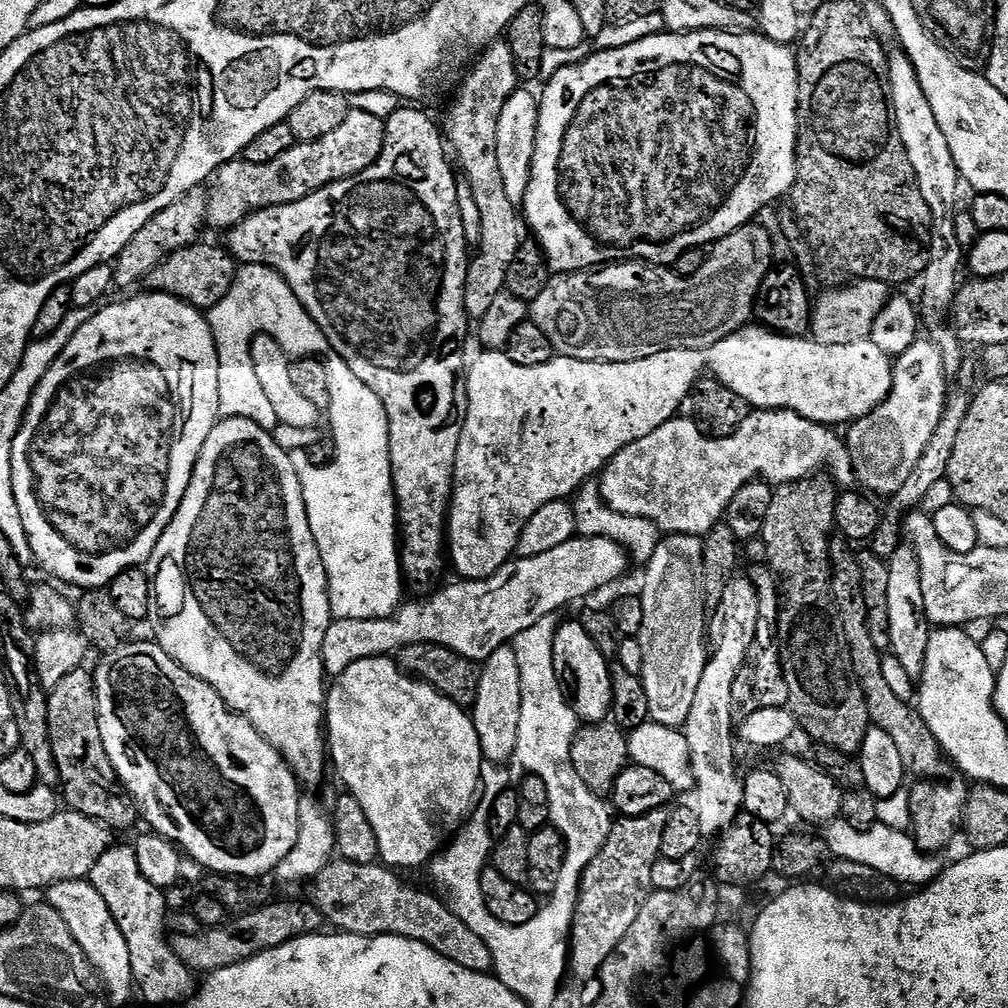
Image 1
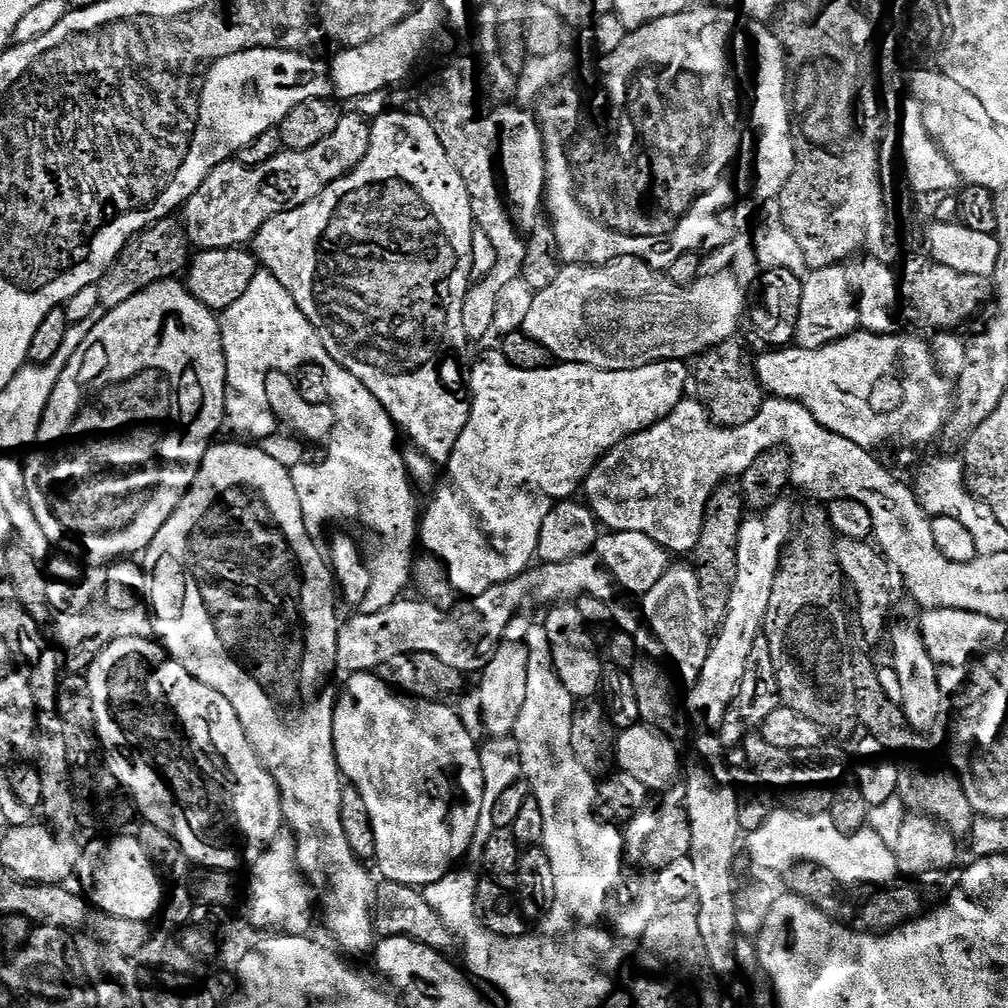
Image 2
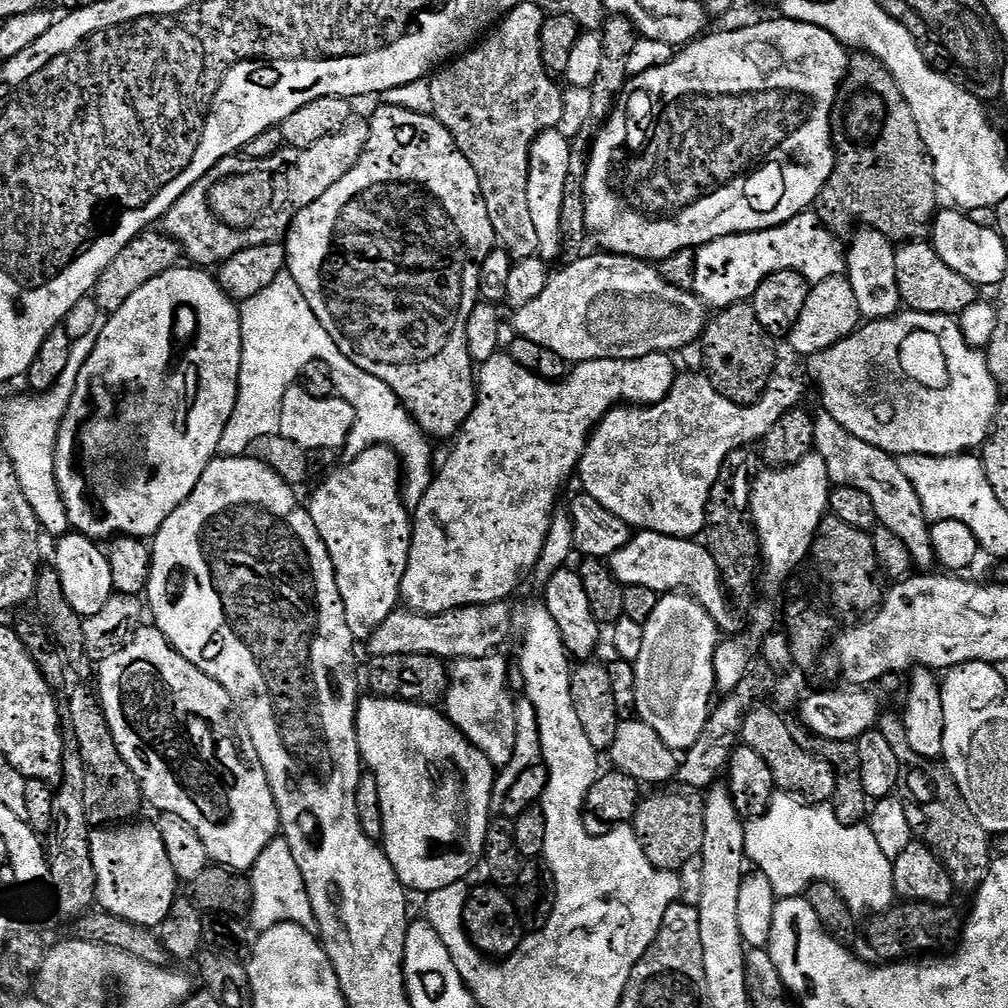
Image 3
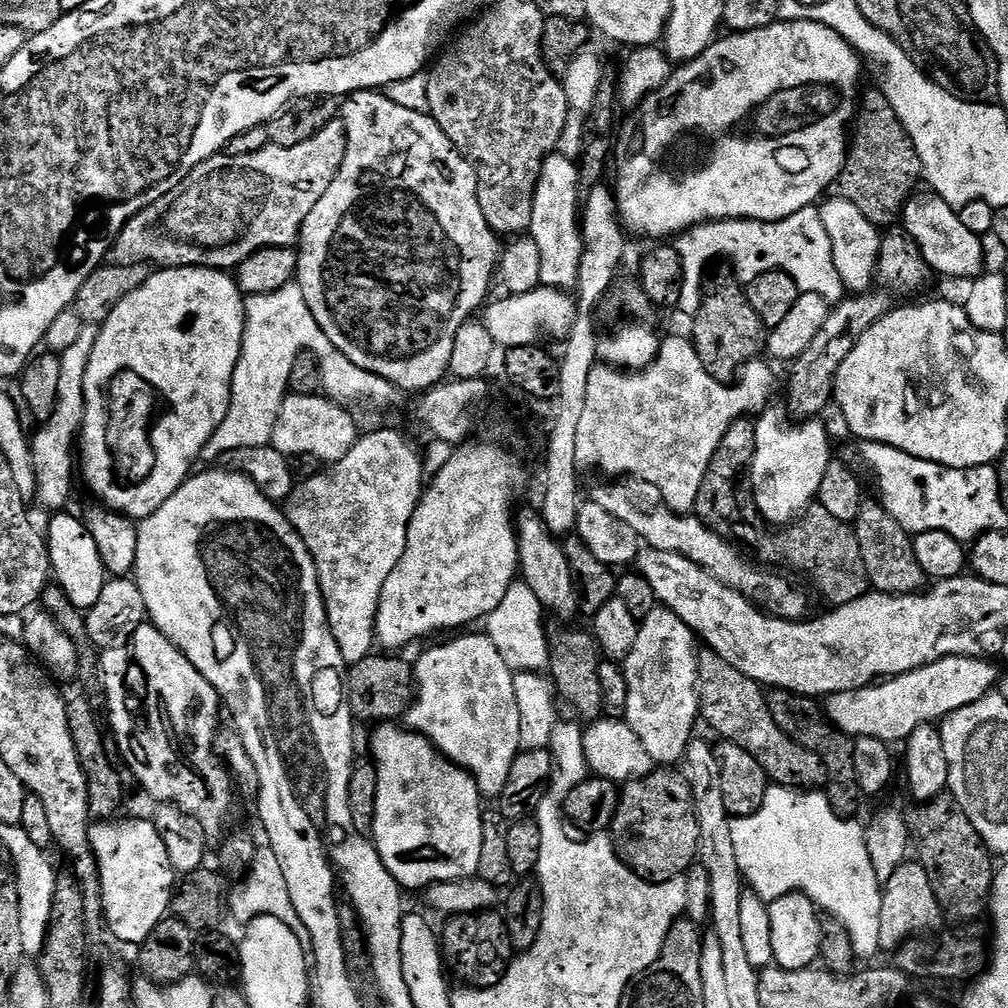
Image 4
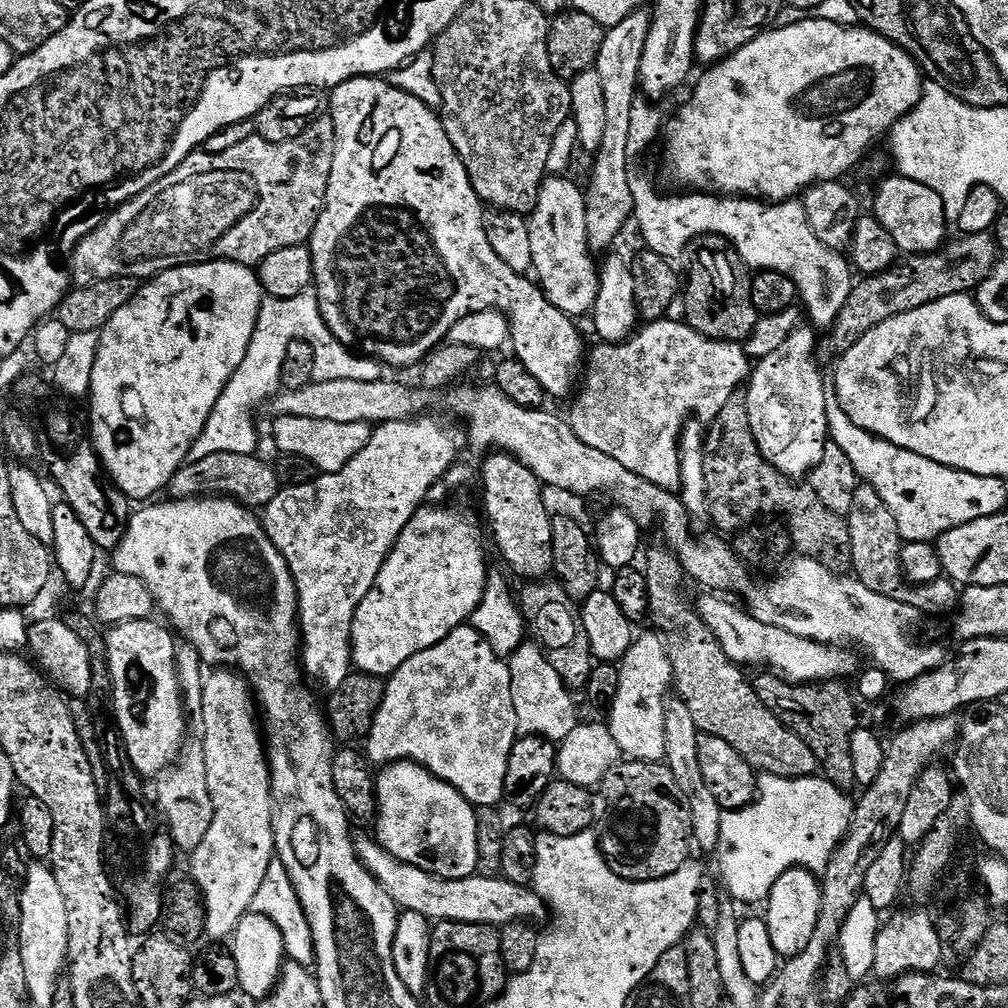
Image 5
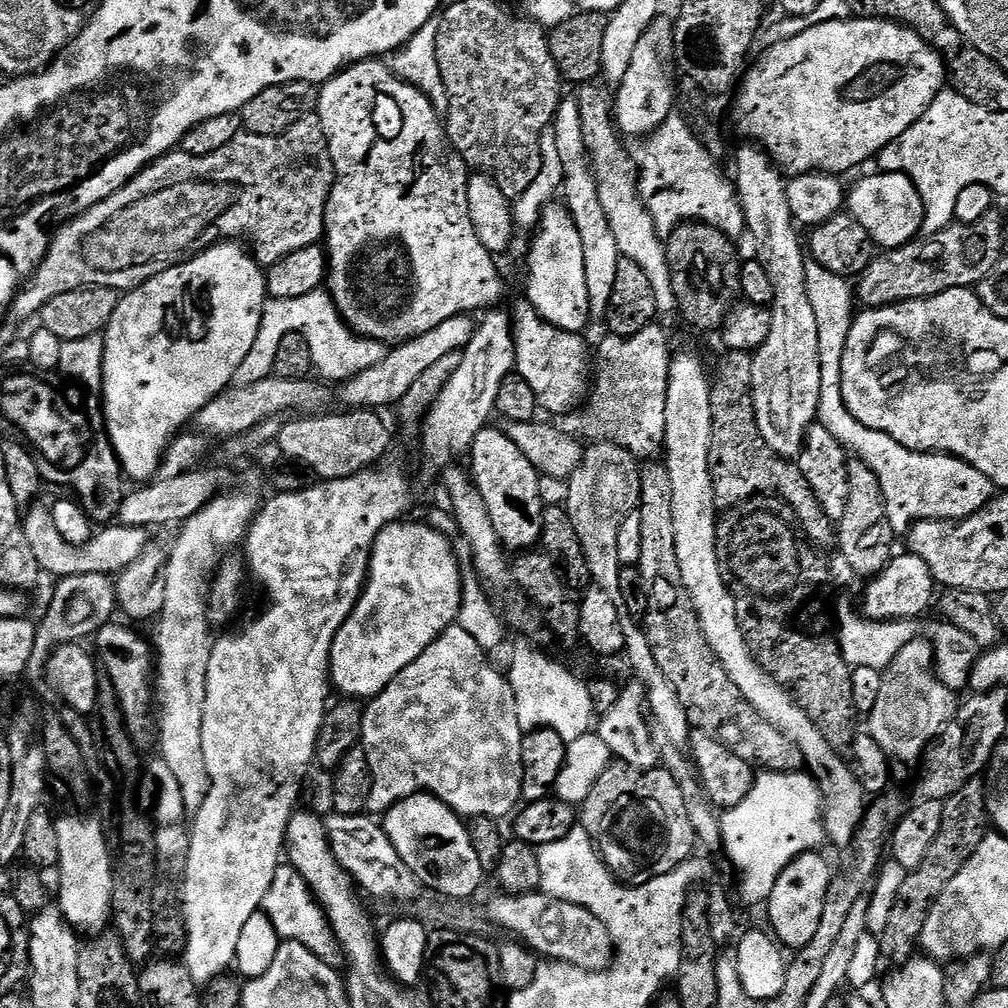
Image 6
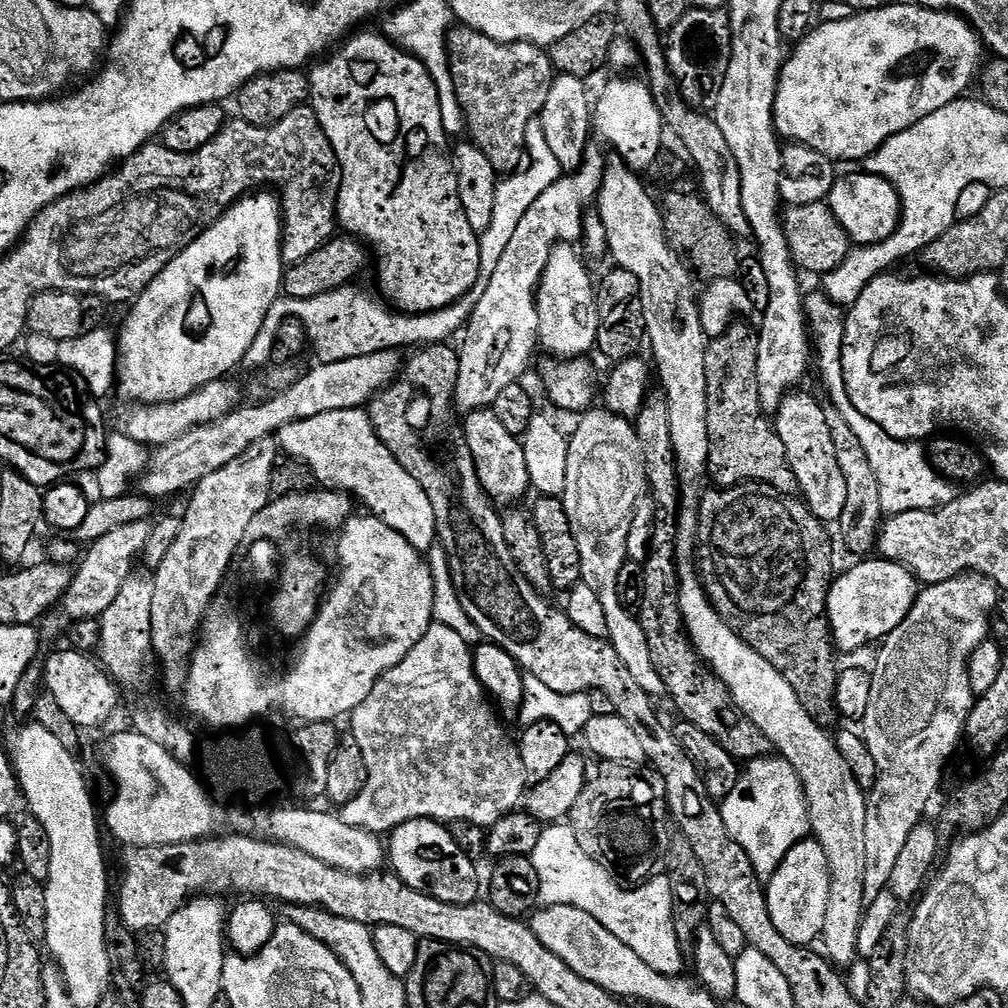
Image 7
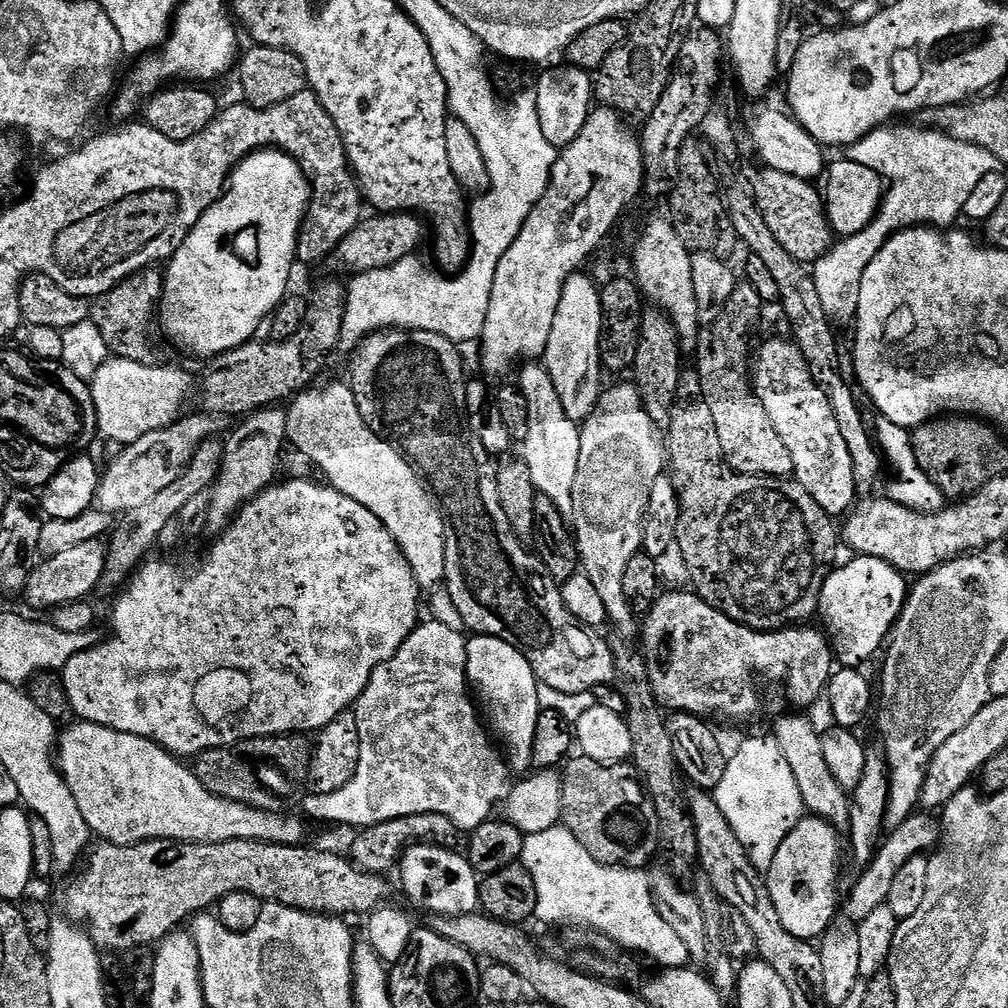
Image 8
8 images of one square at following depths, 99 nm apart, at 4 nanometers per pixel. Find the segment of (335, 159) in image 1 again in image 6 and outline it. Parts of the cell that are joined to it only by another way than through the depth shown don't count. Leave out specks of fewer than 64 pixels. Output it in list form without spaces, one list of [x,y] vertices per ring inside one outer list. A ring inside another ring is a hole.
[[[316,114],[305,115],[303,120],[300,120],[294,126],[290,126],[290,130],[286,130],[277,136],[259,136],[253,132],[243,131],[234,138],[234,142],[222,146],[222,150],[218,150],[214,154],[191,156],[183,150],[173,150],[162,159],[155,160],[154,163],[141,170],[133,180],[128,181],[126,186],[122,186],[122,190],[110,194],[110,198],[98,202],[98,206],[88,208],[82,215],[75,216],[73,220],[67,221],[55,229],[48,245],[48,253],[44,255],[44,260],[36,269],[32,279],[17,291],[16,299],[12,301],[10,316],[13,316],[16,320],[28,320],[31,316],[33,319],[42,311],[44,304],[50,302],[50,298],[58,298],[58,294],[66,294],[70,290],[78,290],[85,286],[117,290],[137,288],[139,284],[145,284],[150,278],[154,278],[179,264],[185,264],[187,260],[194,259],[199,252],[205,252],[207,248],[211,248],[214,244],[227,241],[229,238],[240,238],[236,236],[249,236],[257,244],[257,248],[254,248],[254,255],[261,265],[277,264],[279,260],[286,258],[286,254],[294,254],[294,250],[302,250],[311,244],[320,244],[325,239],[324,215],[328,209],[328,199],[334,185],[336,185],[336,167],[330,158],[330,146],[324,133],[324,127],[319,115]]]

